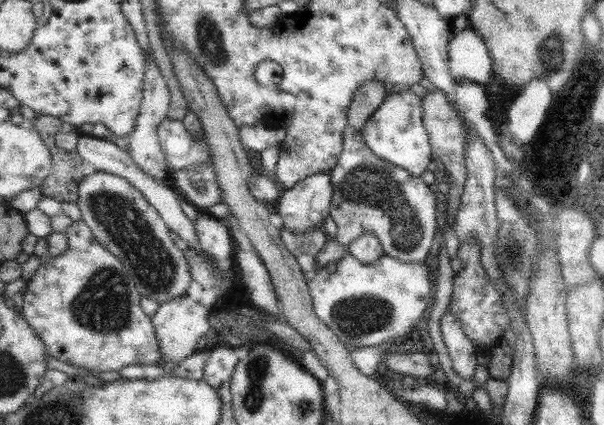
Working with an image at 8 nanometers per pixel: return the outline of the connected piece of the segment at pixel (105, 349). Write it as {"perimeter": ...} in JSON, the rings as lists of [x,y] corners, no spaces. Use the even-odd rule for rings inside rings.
{"perimeter":[[[82,219],[72,222],[66,234],[70,248],[39,266],[28,280],[21,306],[23,316],[47,344],[49,354],[72,366],[101,371],[119,371],[131,364],[165,364],[152,317],[143,309],[142,296],[120,258],[95,238],[91,227]]]}

